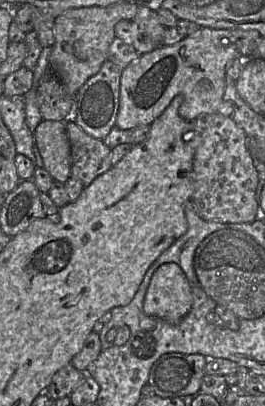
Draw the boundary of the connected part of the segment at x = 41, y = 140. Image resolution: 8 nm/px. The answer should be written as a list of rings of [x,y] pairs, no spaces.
[[[42,120],[33,136],[43,160],[43,168],[55,181],[66,183],[71,176],[71,146],[65,122]]]

